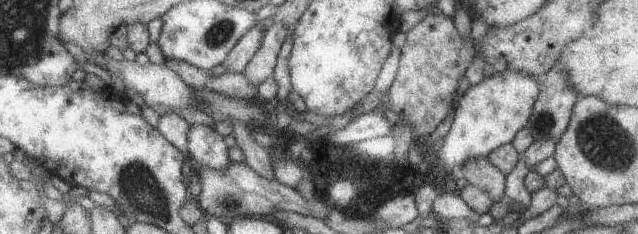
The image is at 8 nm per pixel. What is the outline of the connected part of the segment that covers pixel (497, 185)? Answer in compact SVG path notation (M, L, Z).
M479 156L479 158L471 158L469 162L465 162L462 167L464 178L468 184L477 186L481 190L485 190L491 200L503 200L506 198L505 175L497 166L493 166L489 162L488 156Z

